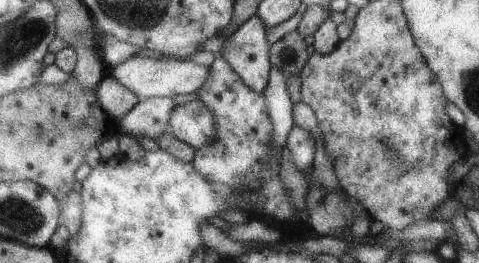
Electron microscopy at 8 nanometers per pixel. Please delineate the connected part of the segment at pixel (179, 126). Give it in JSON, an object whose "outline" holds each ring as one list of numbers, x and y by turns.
{"outline":[[194,99,185,105,174,107,170,113,170,130,178,140,198,150,210,145,216,135,216,119,208,105]]}

